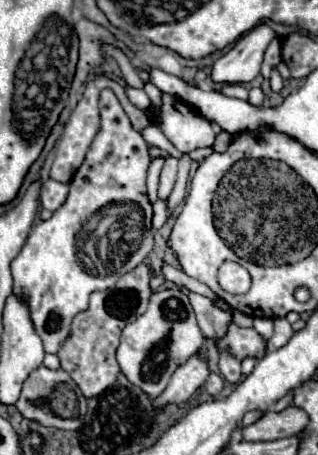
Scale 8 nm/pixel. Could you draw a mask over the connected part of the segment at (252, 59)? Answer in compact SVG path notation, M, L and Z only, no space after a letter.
M260 23L244 33L234 47L218 57L212 65L212 79L216 83L248 83L260 75L264 51L274 39L274 31Z

